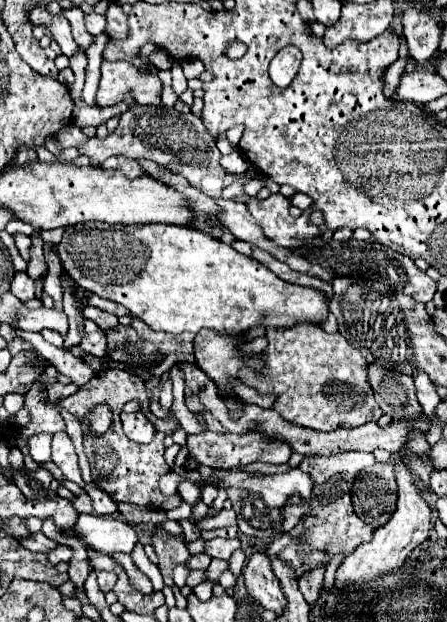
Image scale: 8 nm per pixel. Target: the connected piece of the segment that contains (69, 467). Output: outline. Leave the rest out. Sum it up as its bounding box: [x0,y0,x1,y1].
[51,432,85,488]

